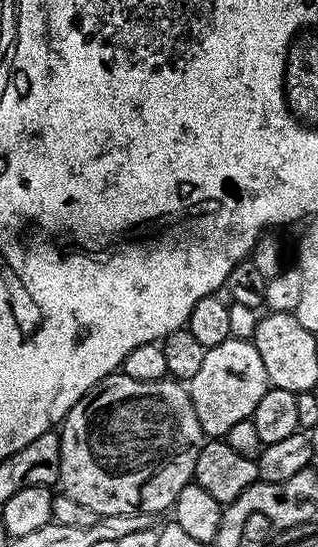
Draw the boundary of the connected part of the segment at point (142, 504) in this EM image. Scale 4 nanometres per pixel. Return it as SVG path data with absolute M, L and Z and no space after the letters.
M124 373L108 375L88 391L65 414L59 427L61 437L61 478L59 487L79 505L87 505L98 517L103 515L147 515L168 512L179 493L194 482L195 461L201 452L203 432L188 390L172 378L135 381Z

